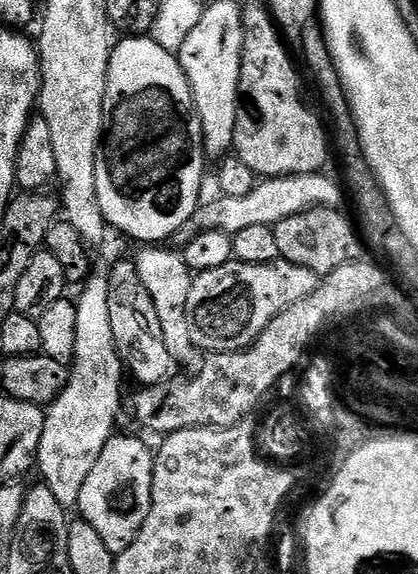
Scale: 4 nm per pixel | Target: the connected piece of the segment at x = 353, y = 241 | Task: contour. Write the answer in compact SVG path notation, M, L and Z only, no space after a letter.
M310 208L277 222L273 227L280 257L291 264L305 266L305 270L313 270L320 278L338 273L342 264L350 265L355 262L350 260L357 259L365 252L360 233L352 217L348 213L347 216L339 208Z

